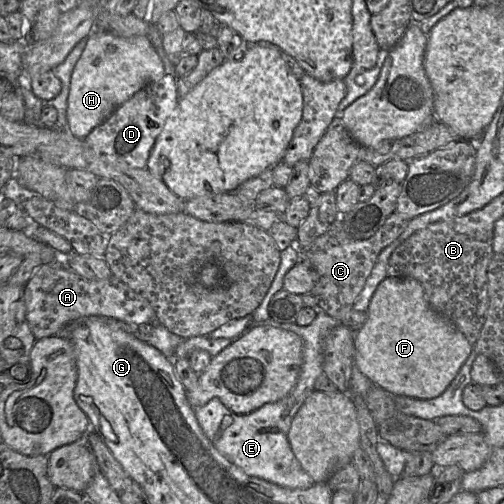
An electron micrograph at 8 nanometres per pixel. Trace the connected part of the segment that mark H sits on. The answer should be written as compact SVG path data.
M92 31L71 77L67 105L70 132L85 139L136 92L165 74L163 62L149 36L123 38L106 31Z

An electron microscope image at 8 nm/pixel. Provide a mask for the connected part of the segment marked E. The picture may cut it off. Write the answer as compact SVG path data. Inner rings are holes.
M317 310L315 319L307 326L278 323L272 319L252 322L247 330L268 325L292 331L301 337L303 363L296 384L283 399L265 404L245 415L232 413L217 398L195 409L196 419L206 437L218 452L245 474L289 489L308 489L314 484L312 478L302 469L292 453L287 435L294 416L306 398L315 391L314 384L323 374L323 340L332 329L341 324L339 320L330 317L322 310Z

